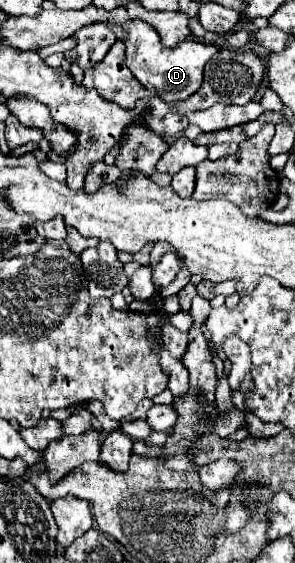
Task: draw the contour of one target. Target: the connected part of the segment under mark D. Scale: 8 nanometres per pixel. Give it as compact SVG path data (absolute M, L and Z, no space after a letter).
M132 20L124 24L124 28L130 34L128 40L124 42L128 68L146 90L160 94L164 102L180 102L196 94L196 90L200 90L204 82L206 62L210 62L220 50L216 44L206 44L190 38L186 42L180 42L176 48L166 48L160 42L156 30L140 20Z

